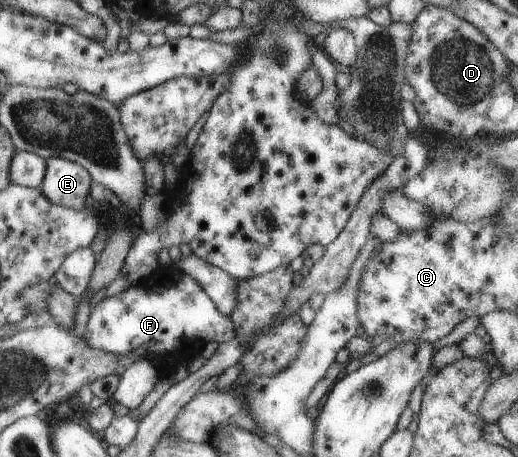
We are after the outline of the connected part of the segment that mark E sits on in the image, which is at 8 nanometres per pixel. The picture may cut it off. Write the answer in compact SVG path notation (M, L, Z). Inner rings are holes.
M56 156L47 158L45 177L40 187L44 196L55 205L81 211L87 205L86 196L90 195L92 191L90 186L92 181L86 168L68 159Z

